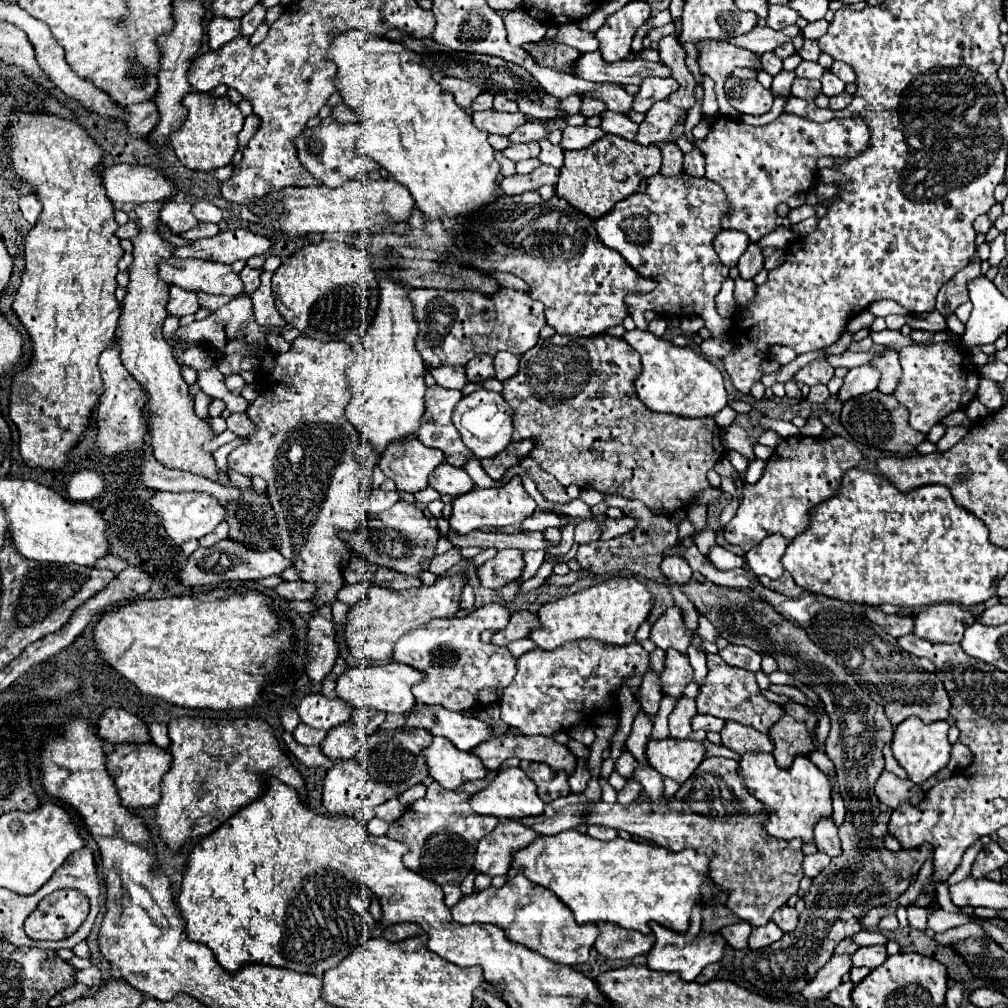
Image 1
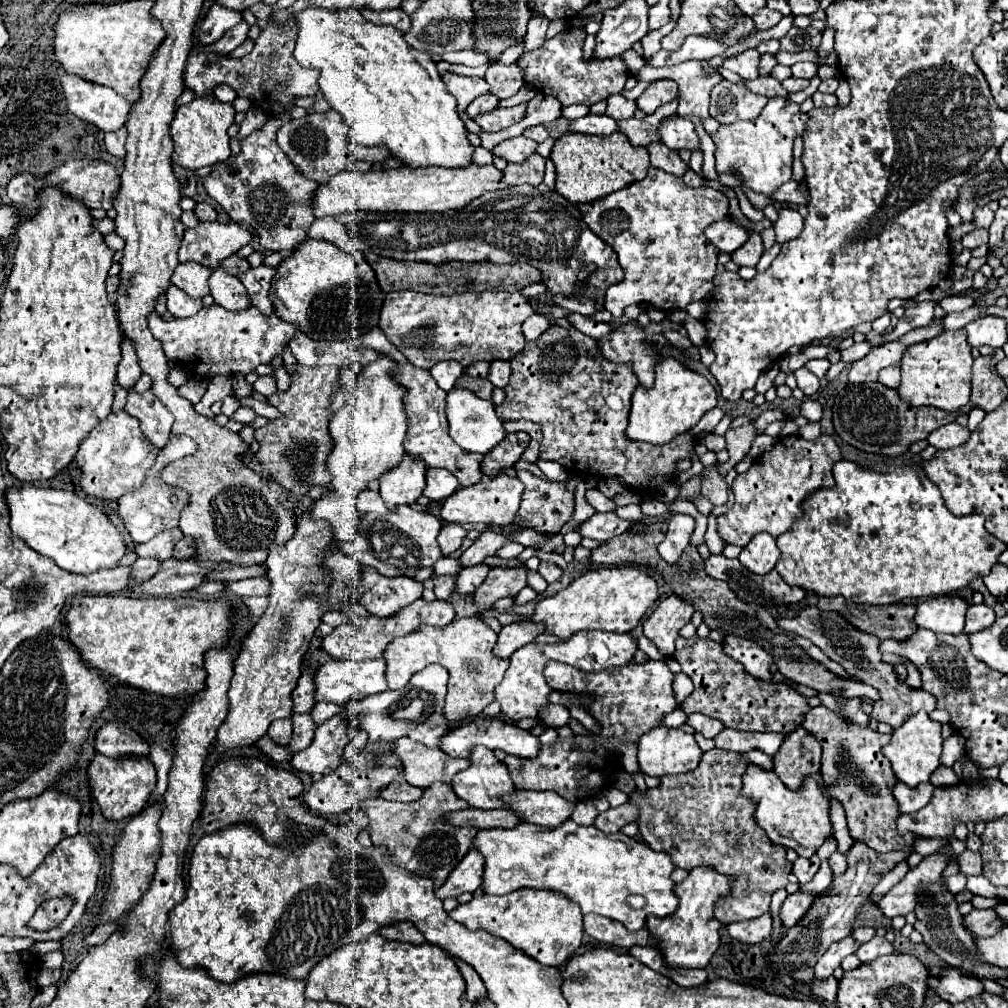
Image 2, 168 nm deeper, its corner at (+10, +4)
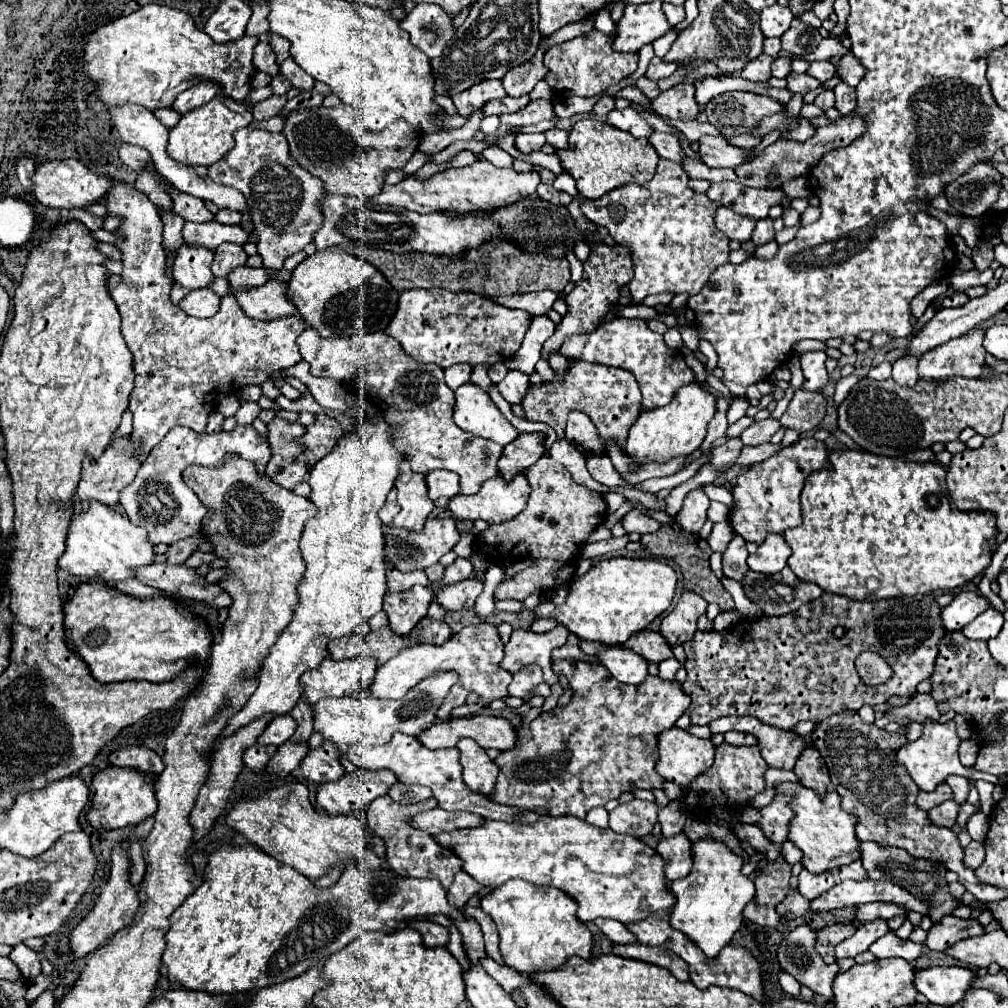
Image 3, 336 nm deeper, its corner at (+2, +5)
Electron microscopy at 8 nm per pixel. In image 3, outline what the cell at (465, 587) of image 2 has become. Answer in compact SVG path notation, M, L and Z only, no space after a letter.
M466 579L466 581L458 581L450 587L442 587L436 593L436 603L440 607L444 607L446 611L472 609L480 593L482 593L482 583L476 579Z

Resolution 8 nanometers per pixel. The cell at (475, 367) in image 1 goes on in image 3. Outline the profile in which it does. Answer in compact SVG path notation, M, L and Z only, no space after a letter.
M498 361L498 363L494 363L490 369L488 369L488 375L490 375L490 379L492 379L492 383L500 383L504 377L506 377L506 373L508 373L508 369L506 369L506 365L502 363L502 361Z

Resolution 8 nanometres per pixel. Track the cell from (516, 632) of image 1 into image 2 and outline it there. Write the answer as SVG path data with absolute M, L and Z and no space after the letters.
M518 620L502 626L502 632L498 634L498 642L494 646L494 656L510 658L514 650L534 642L538 634L542 634L542 624L534 624L532 620Z

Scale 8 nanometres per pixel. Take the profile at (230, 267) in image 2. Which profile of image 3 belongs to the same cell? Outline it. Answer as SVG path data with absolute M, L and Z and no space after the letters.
M222 243L216 251L214 251L214 261L210 265L210 271L214 273L214 277L226 277L234 267L244 265L248 259L248 255L244 253L242 245L236 243Z

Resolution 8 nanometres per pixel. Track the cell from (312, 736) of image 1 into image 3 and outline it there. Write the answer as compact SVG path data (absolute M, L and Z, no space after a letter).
M280 715L280 717L274 717L264 733L258 737L258 743L260 745L282 745L290 739L290 735L294 733L294 719L290 715Z

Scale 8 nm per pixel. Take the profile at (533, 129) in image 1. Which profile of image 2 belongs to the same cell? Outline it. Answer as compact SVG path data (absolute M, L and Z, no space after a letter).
M532 126L532 128L526 128L522 132L522 136L530 138L530 140L536 140L536 142L544 142L548 138L548 132L544 130L544 126Z

